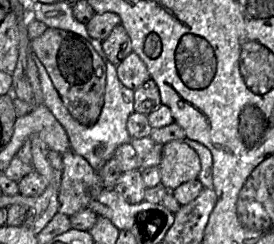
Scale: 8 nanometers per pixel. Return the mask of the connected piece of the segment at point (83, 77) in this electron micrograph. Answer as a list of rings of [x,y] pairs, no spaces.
[[[48,28],[41,36],[31,40],[30,48],[45,67],[53,85],[72,117],[84,126],[93,126],[97,122],[104,105],[106,67],[89,41],[73,32]]]

